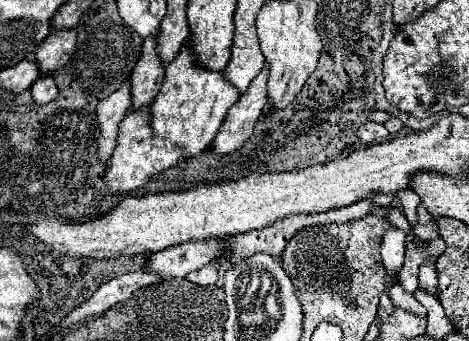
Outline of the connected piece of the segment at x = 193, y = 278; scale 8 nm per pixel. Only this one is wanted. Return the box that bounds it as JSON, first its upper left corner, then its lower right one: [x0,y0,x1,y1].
[185,264,219,286]

